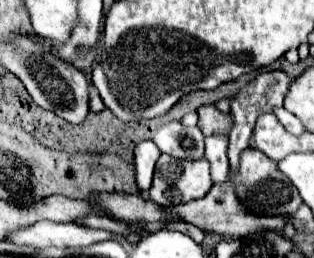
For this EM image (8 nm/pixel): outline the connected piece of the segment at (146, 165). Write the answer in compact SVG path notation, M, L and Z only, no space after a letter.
M144 140L136 146L134 150L134 170L136 170L136 184L146 194L152 184L152 174L154 174L154 164L160 156L160 150L152 140Z

